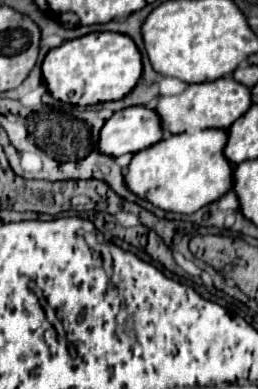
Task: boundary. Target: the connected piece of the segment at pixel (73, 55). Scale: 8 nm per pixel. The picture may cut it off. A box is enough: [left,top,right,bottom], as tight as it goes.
[41,32,143,104]

